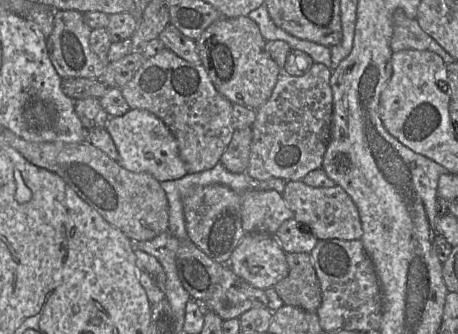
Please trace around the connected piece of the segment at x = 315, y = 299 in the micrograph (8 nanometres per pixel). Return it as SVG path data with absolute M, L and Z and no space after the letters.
M286 253L289 273L274 287L285 305L316 313L322 302L321 285L308 253Z

